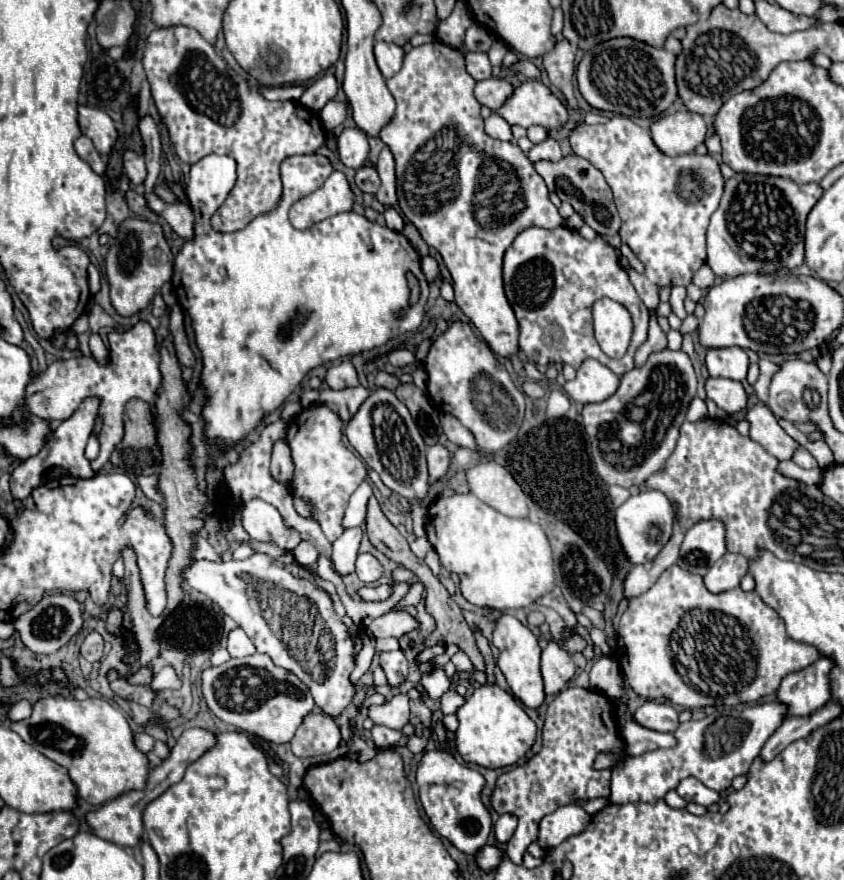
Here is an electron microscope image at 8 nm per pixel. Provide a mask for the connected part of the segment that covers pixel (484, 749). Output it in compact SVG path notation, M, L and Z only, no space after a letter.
M484 684L476 688L456 712L460 726L456 730L456 748L464 762L472 762L484 768L506 768L516 764L536 742L536 724L524 712L524 708L500 686Z

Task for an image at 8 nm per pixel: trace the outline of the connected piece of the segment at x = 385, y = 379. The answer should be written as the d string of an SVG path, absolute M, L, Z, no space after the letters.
M378 372L376 378L374 378L374 384L376 386L382 386L382 388L388 388L388 390L396 390L396 386L400 384L400 380L394 376L394 374L388 374L388 372Z

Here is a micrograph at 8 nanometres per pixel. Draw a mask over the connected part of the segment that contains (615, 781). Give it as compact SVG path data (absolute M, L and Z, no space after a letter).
M766 702L746 706L742 710L716 712L716 718L712 712L698 722L690 720L686 724L680 724L674 732L674 748L660 748L640 756L626 756L626 760L612 770L610 802L654 802L664 798L668 790L674 790L678 782L682 782L688 776L698 778L704 786L716 792L724 792L730 788L736 776L748 774L750 762L754 762L754 758L760 754L762 746L782 724L784 716L786 708L782 704Z

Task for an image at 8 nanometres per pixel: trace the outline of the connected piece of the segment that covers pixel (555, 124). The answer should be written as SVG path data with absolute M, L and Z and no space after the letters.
M526 80L516 86L512 96L494 110L510 126L532 126L540 124L544 128L560 128L568 120L568 108L560 102L540 80Z

